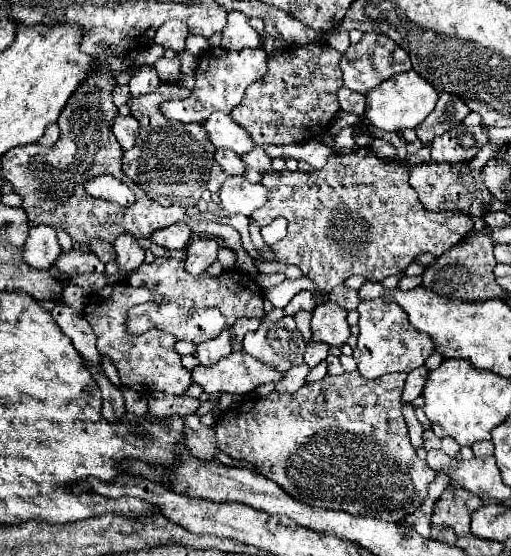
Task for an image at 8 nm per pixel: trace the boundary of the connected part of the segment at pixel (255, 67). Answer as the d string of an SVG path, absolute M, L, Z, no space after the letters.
M211 49L205 51L199 57L199 65L195 71L195 89L191 91L189 99L183 101L165 101L161 105L161 111L171 121L181 123L205 123L213 111L231 113L233 107L237 107L243 99L245 89L255 81L261 79L267 71L265 65L267 53L263 49L241 49L241 51L223 51L223 49Z

